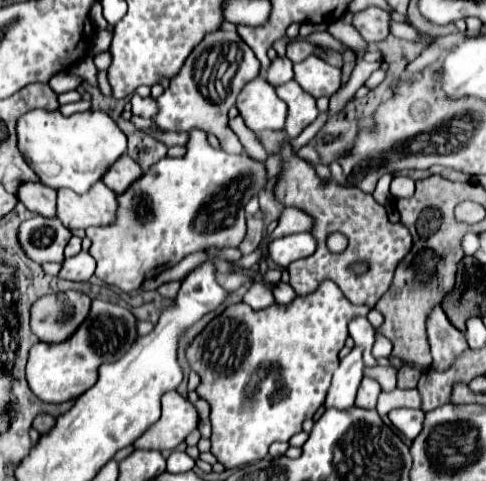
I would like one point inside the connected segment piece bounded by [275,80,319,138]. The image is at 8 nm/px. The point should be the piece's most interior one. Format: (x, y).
(302, 111)

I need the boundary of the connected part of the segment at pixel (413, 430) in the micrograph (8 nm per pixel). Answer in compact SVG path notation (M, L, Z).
M397 408L389 412L389 420L395 428L399 428L409 440L413 440L423 428L423 412L413 408Z

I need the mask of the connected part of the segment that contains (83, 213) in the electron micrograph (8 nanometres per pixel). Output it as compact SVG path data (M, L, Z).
M95 182L89 194L75 194L73 190L57 190L57 218L73 228L107 226L115 220L117 200L115 192L103 182Z

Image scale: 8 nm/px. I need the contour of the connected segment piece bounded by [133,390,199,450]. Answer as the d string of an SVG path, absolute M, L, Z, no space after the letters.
M175 390L161 396L161 418L145 430L137 442L135 450L173 450L179 442L187 438L191 430L197 428L197 410L193 404L179 396Z

